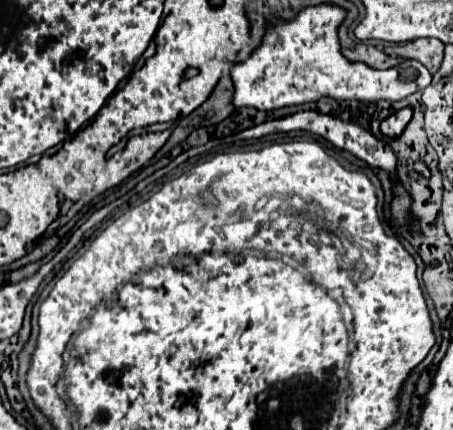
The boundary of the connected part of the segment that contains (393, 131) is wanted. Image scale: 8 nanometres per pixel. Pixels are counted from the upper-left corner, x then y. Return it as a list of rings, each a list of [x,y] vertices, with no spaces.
[[[403,108],[403,110],[397,110],[395,114],[391,114],[389,118],[385,118],[385,122],[381,122],[381,132],[389,138],[393,136],[399,136],[403,132],[403,128],[407,126],[407,122],[411,120],[413,116],[413,110],[411,108]]]

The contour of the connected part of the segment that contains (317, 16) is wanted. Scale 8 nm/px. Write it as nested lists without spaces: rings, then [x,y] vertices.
[[[331,4],[305,8],[291,22],[271,16],[263,44],[243,64],[231,68],[235,108],[251,106],[257,110],[277,110],[283,106],[315,102],[323,96],[363,102],[375,102],[381,98],[401,100],[431,84],[429,70],[417,60],[405,60],[389,70],[373,70],[365,64],[345,60],[337,38],[337,28],[343,18],[345,10]]]

